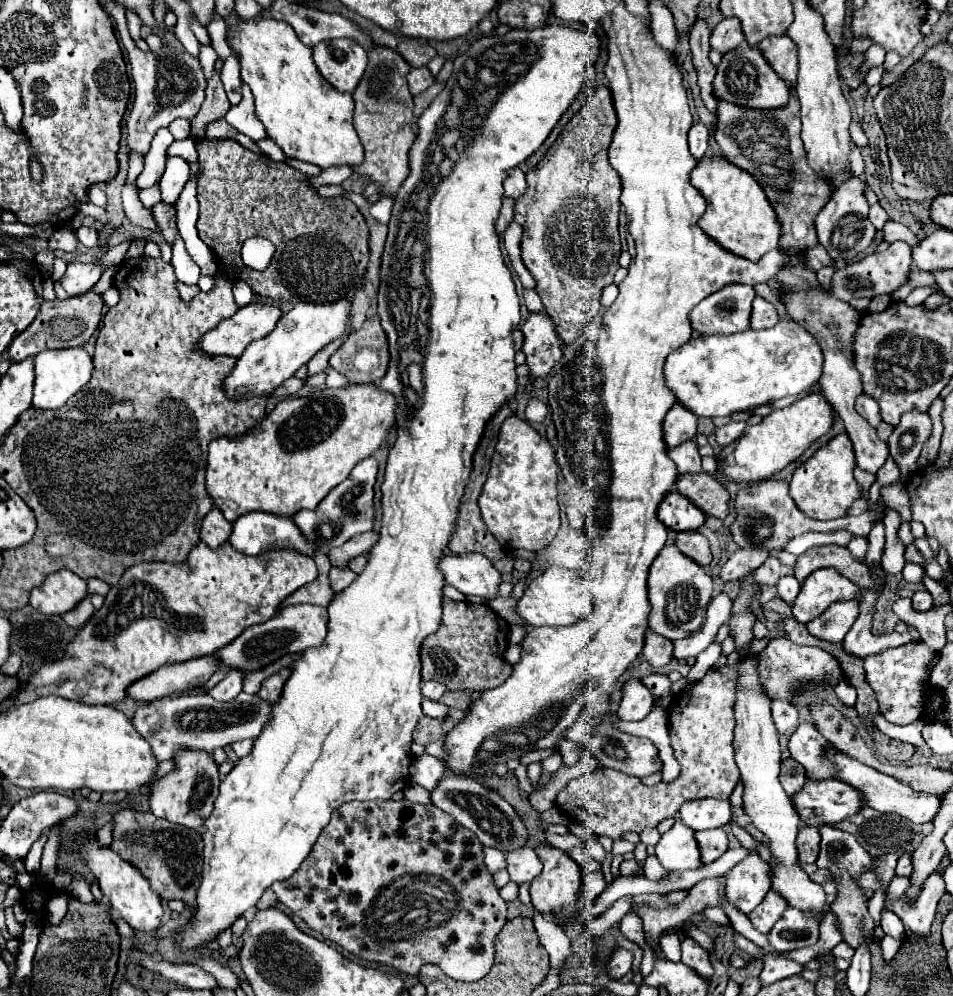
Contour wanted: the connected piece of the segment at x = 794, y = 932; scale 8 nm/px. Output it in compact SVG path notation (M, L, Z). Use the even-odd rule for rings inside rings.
M786 908L782 918L770 930L768 938L776 952L792 952L812 946L818 938L818 920L804 916L796 908Z

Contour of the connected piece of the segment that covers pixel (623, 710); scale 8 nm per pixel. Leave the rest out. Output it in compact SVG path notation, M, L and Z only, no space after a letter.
M632 678L622 686L622 702L616 716L620 720L642 720L654 706L652 692L642 684L642 680Z

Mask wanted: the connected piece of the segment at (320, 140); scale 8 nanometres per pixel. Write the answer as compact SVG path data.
M264 14L256 22L240 20L228 30L228 44L240 56L242 80L250 86L256 102L256 116L266 126L266 134L288 158L298 158L320 168L360 166L364 146L352 126L354 100L348 92L336 92L320 76L312 62L312 50L304 46L296 32Z

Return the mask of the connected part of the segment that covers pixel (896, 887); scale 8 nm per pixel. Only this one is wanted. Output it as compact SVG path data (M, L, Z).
M894 876L892 882L890 882L890 888L888 888L890 900L896 900L898 896L902 896L906 888L908 888L908 878L898 878L898 876Z

